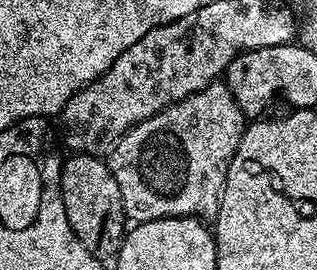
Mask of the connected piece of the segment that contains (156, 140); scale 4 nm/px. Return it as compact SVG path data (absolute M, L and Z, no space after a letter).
M216 80L185 100L167 106L153 117L137 124L124 134L109 151L109 165L117 188L121 188L123 207L132 223L162 218L214 219L219 210L229 164L241 144L245 119L226 81Z

